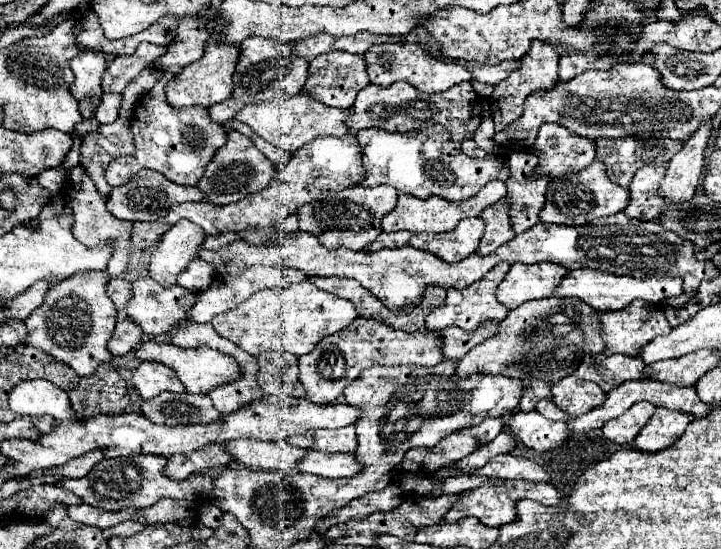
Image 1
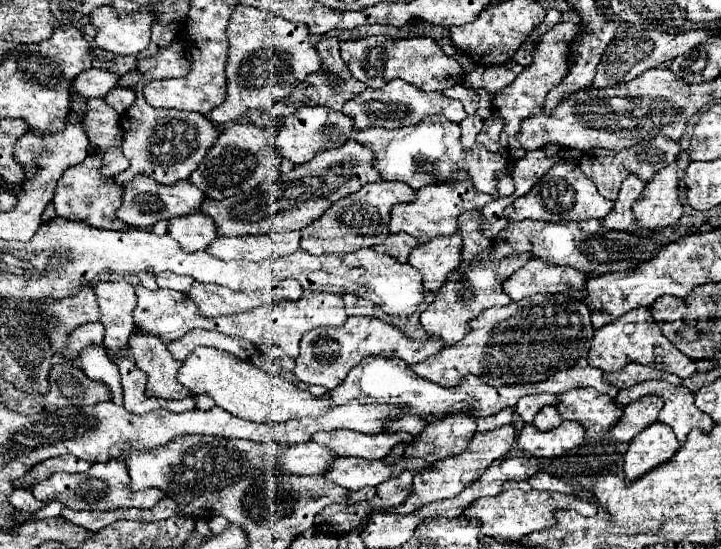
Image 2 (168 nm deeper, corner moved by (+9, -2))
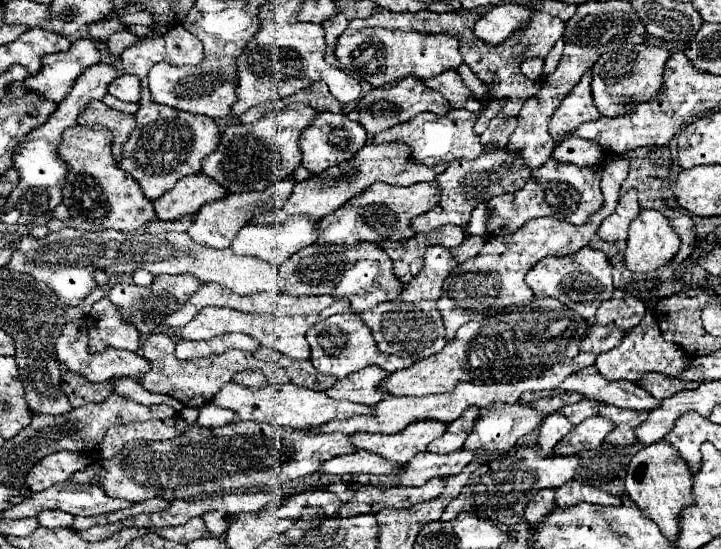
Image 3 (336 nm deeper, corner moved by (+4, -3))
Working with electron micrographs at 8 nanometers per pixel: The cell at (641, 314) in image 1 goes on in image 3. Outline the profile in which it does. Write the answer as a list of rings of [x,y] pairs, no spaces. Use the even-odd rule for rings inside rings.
[[[647,312],[643,316],[643,320],[623,336],[623,340],[617,348],[603,352],[595,362],[597,370],[607,380],[631,380],[631,382],[637,382],[649,370],[663,372],[663,374],[669,374],[669,376],[681,376],[683,372],[687,372],[689,364],[691,364],[691,358],[687,358],[683,348],[673,344],[673,342],[667,342],[663,338],[659,324],[657,324],[655,316],[651,312]]]

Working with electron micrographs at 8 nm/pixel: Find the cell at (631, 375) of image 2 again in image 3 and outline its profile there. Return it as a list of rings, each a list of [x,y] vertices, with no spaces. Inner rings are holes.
[[[645,372],[643,378],[637,382],[639,388],[643,388],[645,392],[649,392],[651,396],[655,396],[657,400],[663,400],[667,396],[673,396],[679,390],[693,390],[699,384],[697,382],[689,382],[689,380],[681,380],[681,378],[671,378],[671,376],[663,376],[659,372]]]

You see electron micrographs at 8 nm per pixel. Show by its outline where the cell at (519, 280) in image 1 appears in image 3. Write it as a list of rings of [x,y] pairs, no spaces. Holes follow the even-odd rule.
[[[585,246],[583,250],[571,254],[571,256],[553,256],[553,258],[543,258],[539,264],[535,264],[527,276],[525,276],[527,286],[533,290],[537,298],[551,296],[561,300],[563,304],[571,308],[579,308],[579,314],[587,320],[591,320],[599,308],[601,302],[609,300],[613,296],[613,278],[611,278],[611,264],[605,258],[603,252],[593,250]]]

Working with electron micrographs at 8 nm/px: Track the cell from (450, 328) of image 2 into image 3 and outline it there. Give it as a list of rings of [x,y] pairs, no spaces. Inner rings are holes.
[[[607,160],[603,168],[603,180],[601,180],[601,192],[605,198],[603,212],[595,214],[585,226],[571,226],[561,220],[551,218],[535,218],[529,220],[525,226],[521,226],[513,234],[503,236],[491,236],[487,238],[481,252],[465,262],[459,264],[457,272],[453,272],[445,284],[443,284],[443,296],[437,300],[437,310],[441,312],[447,340],[455,340],[455,332],[459,326],[463,326],[469,320],[479,320],[479,316],[485,310],[493,308],[507,308],[511,304],[525,306],[533,300],[533,292],[525,284],[525,274],[531,266],[535,266],[539,260],[547,256],[567,256],[591,242],[595,236],[599,224],[609,216],[609,212],[615,208],[619,200],[619,186],[627,178],[629,162],[627,160]]]

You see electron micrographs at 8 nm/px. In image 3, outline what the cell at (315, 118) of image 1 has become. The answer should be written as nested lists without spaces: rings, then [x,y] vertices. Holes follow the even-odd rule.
[[[317,112],[315,120],[311,126],[307,126],[301,132],[299,138],[299,148],[303,154],[301,164],[311,172],[317,174],[325,170],[331,164],[339,164],[343,160],[349,160],[359,148],[363,148],[367,142],[367,132],[359,124],[347,118],[347,114],[333,114],[333,112]]]

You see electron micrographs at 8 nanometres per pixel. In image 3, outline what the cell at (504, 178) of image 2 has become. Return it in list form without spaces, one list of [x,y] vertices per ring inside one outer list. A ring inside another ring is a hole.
[[[487,146],[487,152],[483,152],[483,156],[475,160],[465,160],[465,158],[453,160],[449,168],[435,178],[435,184],[441,196],[439,204],[431,208],[427,214],[421,214],[415,220],[411,220],[411,228],[415,232],[427,234],[445,224],[467,226],[471,208],[475,208],[475,204],[483,200],[489,202],[493,196],[499,196],[499,194],[507,194],[507,192],[513,194],[521,190],[523,184],[529,180],[529,176],[531,176],[531,170],[523,164],[523,160],[519,160],[519,156],[515,156],[513,152],[505,152],[505,148],[497,148],[497,146]]]

